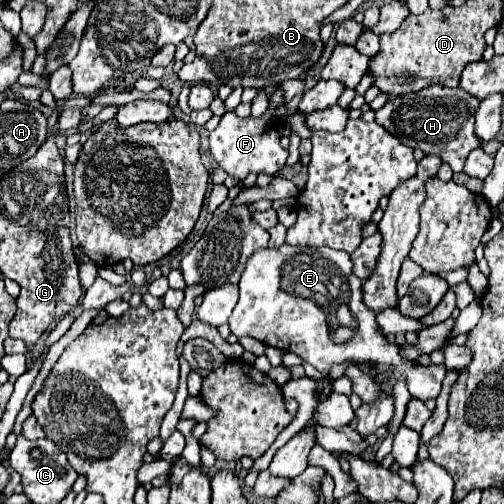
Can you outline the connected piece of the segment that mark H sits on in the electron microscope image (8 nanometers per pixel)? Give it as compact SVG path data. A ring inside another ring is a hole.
M426 86L422 92L410 92L386 102L384 108L376 110L376 122L400 138L402 144L420 148L424 154L436 154L448 162L454 172L460 172L470 150L482 146L482 140L474 132L474 116L478 106L480 100L466 94L462 88Z

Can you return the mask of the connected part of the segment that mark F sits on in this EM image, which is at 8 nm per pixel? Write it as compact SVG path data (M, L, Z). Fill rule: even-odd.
M276 88L276 92L270 94L268 110L262 116L238 118L234 112L226 112L222 116L218 128L210 132L210 136L208 136L210 152L212 152L214 160L220 164L220 168L224 168L232 178L244 180L250 172L254 172L254 174L264 172L264 174L276 176L278 170L284 168L288 150L284 150L280 146L280 124L278 124L278 116L276 116L276 110L280 106L284 106L284 92L280 88Z

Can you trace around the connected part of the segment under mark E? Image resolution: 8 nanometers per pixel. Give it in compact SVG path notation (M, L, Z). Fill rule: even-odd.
M288 244L264 248L248 260L238 286L240 298L228 320L232 334L238 338L252 336L266 346L294 352L318 372L330 370L334 364L366 364L372 376L390 374L386 378L390 388L404 378L412 398L422 402L438 398L448 372L446 366L422 366L406 358L398 344L386 340L376 314L362 302L362 280L354 276L348 252Z

